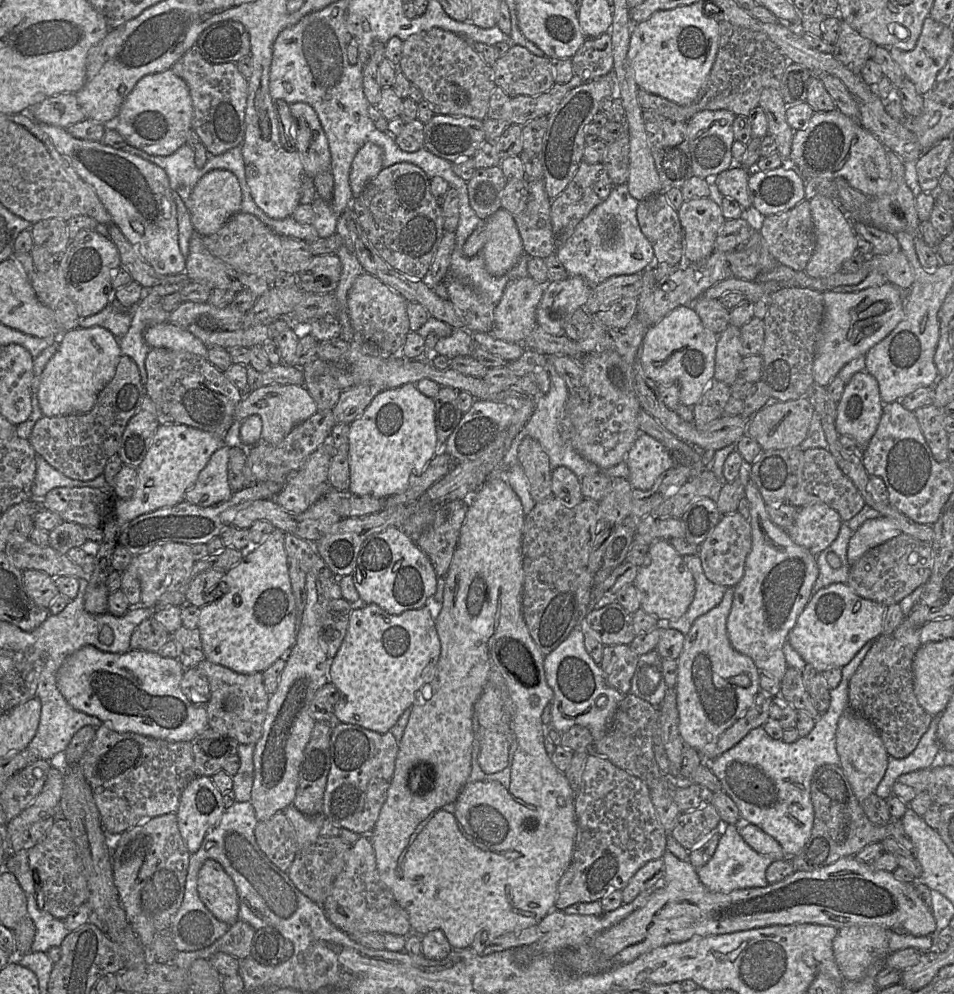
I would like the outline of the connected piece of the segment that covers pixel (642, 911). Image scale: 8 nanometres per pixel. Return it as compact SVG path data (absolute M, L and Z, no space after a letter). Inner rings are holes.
M666 850L662 859L665 863L665 877L663 879L662 886L659 886L659 888L652 893L652 895L643 907L637 909L613 927L597 935L593 939L593 941L588 945L567 952L563 956L563 964L569 971L574 972L576 974L597 974L611 970L620 965L630 963L637 959L639 956L657 947L666 946L672 943L684 942L695 935L710 936L728 934L732 932L750 930L753 928L761 928L771 925L791 925L810 923L834 926L837 929L852 925L878 925L889 929L893 926L902 926L908 931L908 934L911 934L913 936L929 936L936 930L936 920L933 917L932 911L927 907L927 905L919 896L913 882L901 882L894 877L892 872L875 869L870 863L862 862L858 860L855 856L840 858L833 864L812 871L794 871L794 873L792 873L782 881L773 884L768 884L765 887L737 889L729 893L712 892L708 890L700 881L697 874L697 869L690 863L689 860L680 860L668 850Z

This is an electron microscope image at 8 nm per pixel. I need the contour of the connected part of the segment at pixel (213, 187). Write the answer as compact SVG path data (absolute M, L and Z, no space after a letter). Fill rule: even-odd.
M215 169L200 178L187 202L192 226L201 236L216 233L234 214L241 211L242 193L237 177L229 170Z

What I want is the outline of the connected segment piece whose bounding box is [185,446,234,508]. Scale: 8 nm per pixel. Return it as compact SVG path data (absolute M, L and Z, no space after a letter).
M223 446L212 455L196 483L187 490L185 501L206 508L231 499L234 492L228 480L229 450Z

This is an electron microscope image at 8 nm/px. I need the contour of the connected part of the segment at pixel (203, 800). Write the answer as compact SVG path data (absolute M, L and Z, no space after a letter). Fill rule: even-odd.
M197 776L186 786L176 816L190 854L198 851L205 835L219 822L224 811L223 793L211 777Z

